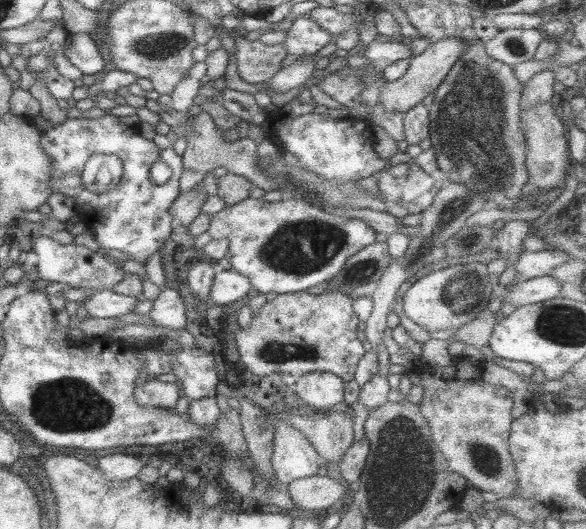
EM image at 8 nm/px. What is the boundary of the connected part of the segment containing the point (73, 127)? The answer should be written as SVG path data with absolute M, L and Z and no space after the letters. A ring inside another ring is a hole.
M108 114L98 119L66 119L43 132L40 146L50 164L48 189L52 194L60 193L73 199L74 214L96 237L100 252L111 252L120 259L131 259L143 264L148 256L162 247L172 228L168 208L180 194L178 179L182 172L181 157L172 147L163 152L151 140L141 137L136 127L128 126ZM92 154L118 157L122 176L116 187L98 194L83 188L80 175L84 162ZM158 160L172 171L168 181L160 185L148 181L148 170Z

